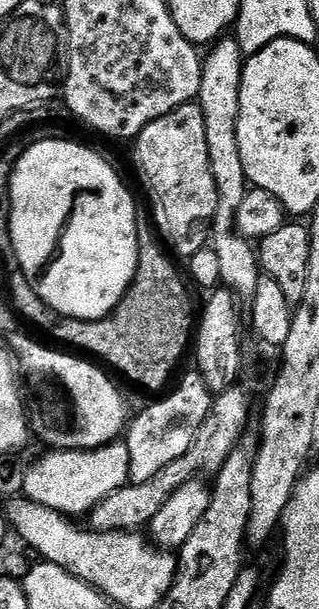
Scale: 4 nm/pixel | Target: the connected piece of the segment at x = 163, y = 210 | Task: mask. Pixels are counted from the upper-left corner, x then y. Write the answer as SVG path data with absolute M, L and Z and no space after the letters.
M181 105L176 111L168 111L168 115L160 115L160 119L148 123L148 127L133 138L132 145L138 177L150 196L149 212L154 228L179 258L189 259L196 255L196 251L207 248L218 206L216 179L212 179L212 163L208 159L208 131L204 131L201 105Z

